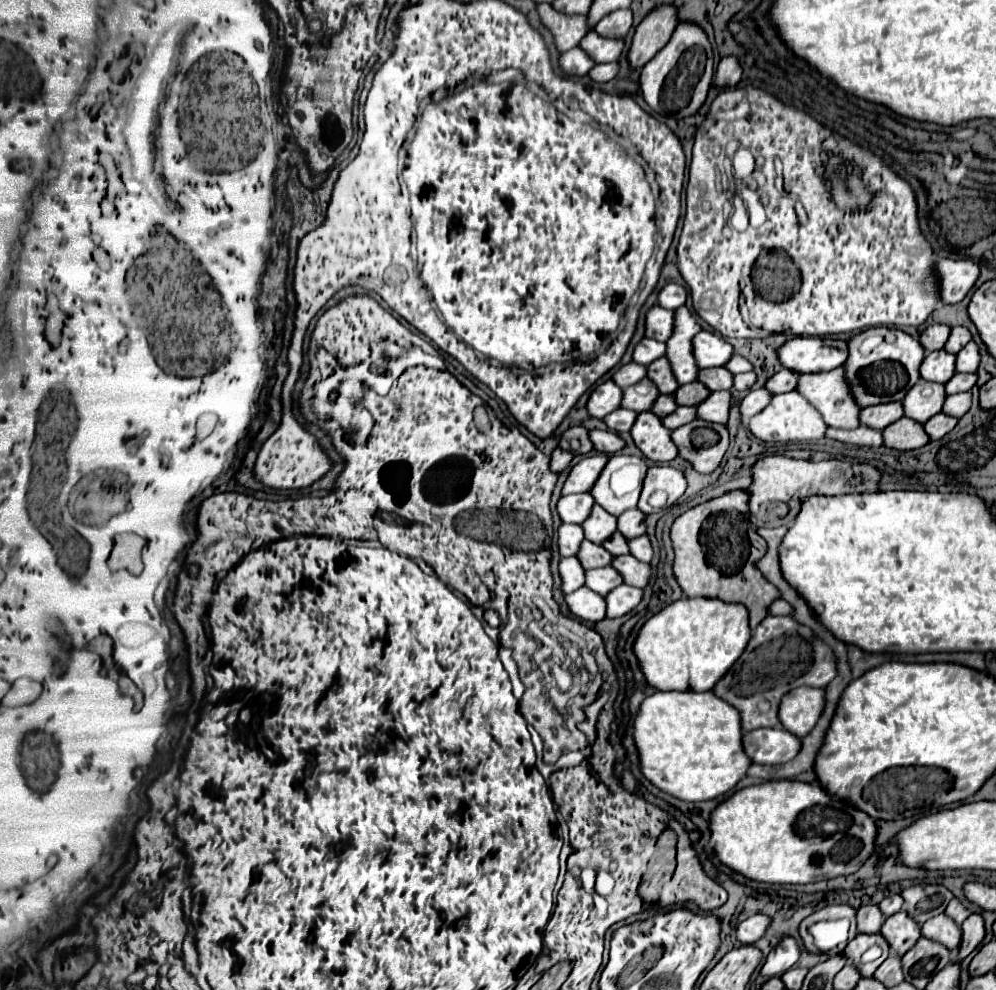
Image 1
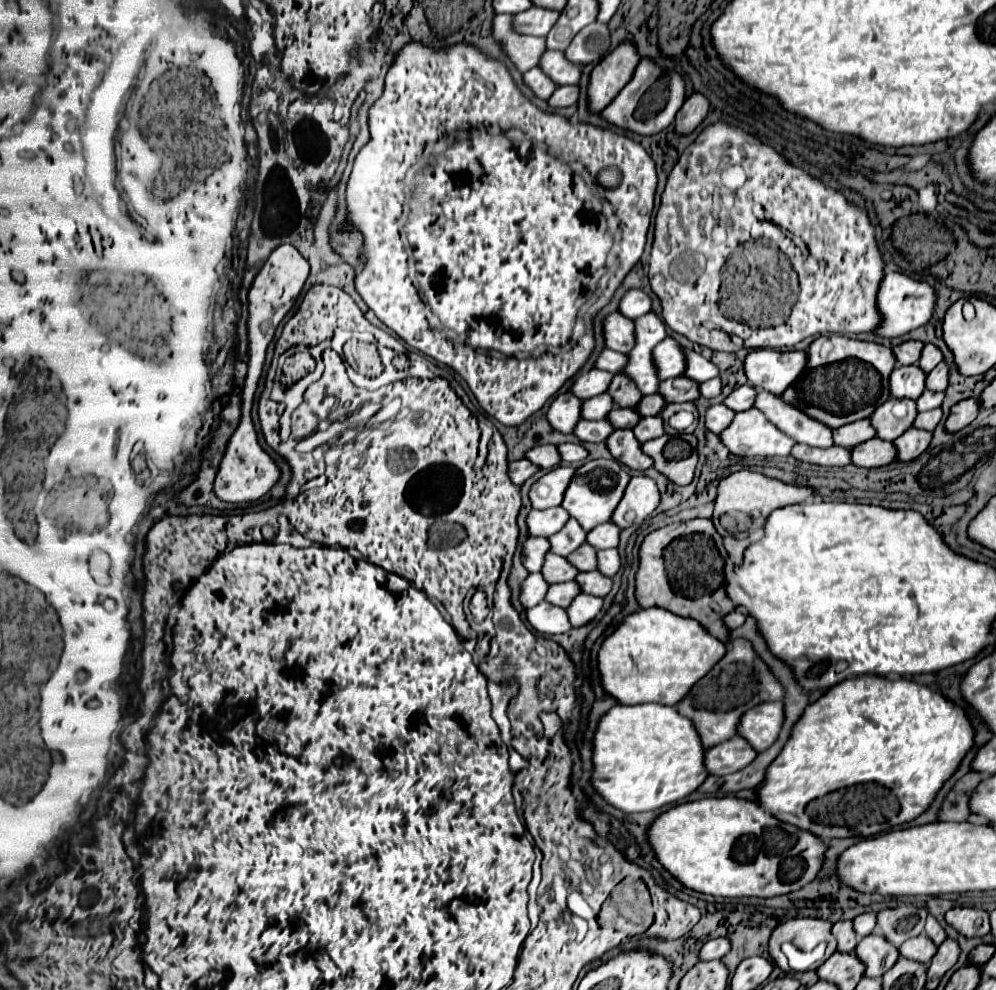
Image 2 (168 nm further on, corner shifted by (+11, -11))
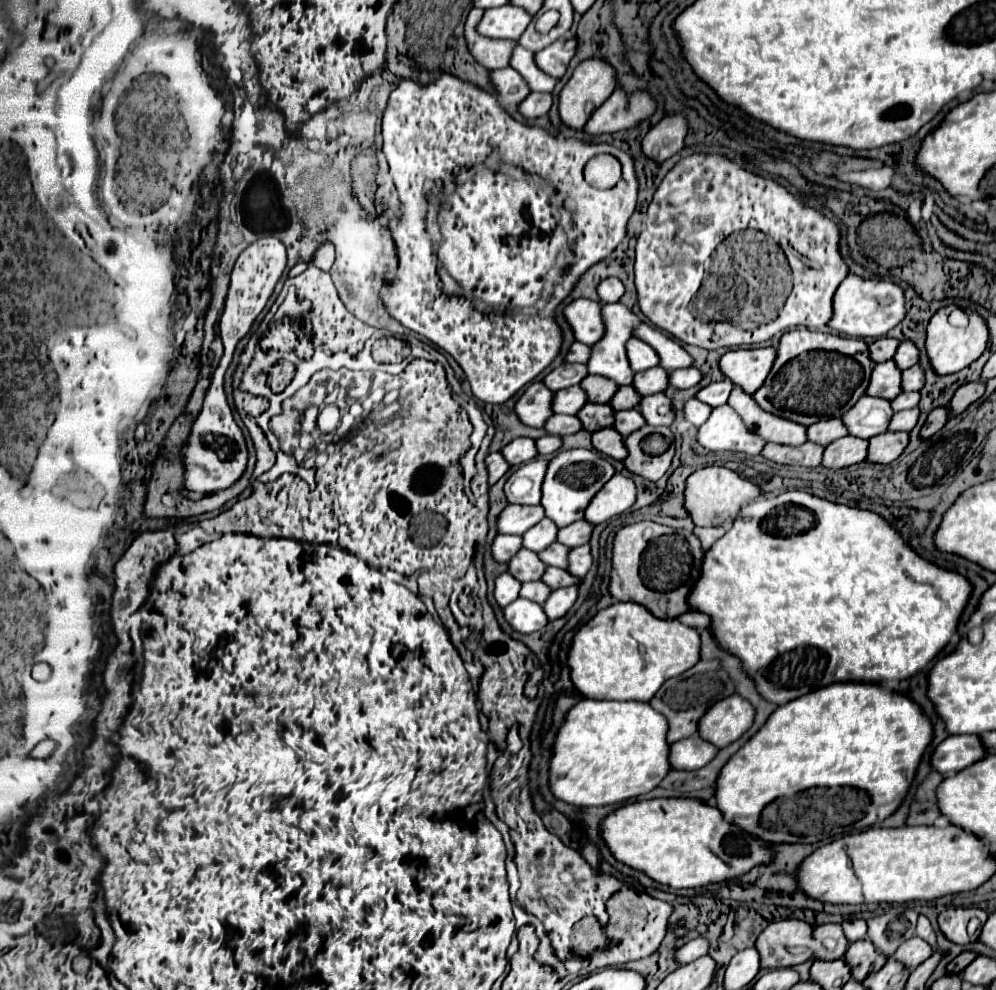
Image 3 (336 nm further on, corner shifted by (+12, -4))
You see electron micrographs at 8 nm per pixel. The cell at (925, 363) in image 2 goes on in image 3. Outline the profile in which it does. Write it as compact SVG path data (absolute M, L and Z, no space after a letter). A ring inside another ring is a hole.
M905 339L905 341L901 341L893 359L895 359L899 369L909 369L909 367L919 363L919 349L911 339Z

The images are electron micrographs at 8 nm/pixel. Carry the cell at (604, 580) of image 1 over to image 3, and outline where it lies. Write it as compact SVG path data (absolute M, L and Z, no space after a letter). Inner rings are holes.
M531 581L531 583L523 583L519 595L535 603L545 603L545 597L549 597L551 591L553 589L549 589L549 585L543 585L543 581Z

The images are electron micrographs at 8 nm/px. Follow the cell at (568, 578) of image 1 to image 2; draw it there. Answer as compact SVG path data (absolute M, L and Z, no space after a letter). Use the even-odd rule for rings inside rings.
M538 572L528 574L520 586L520 596L518 596L520 604L524 608L532 608L534 604L542 602L542 594L546 594L546 588L548 588L548 584L546 584L546 580L542 580L542 574L538 574Z

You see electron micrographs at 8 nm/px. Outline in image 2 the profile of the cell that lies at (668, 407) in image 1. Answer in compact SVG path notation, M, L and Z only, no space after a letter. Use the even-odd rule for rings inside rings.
M612 408L612 412L606 416L614 428L634 428L640 420L640 416L632 408Z

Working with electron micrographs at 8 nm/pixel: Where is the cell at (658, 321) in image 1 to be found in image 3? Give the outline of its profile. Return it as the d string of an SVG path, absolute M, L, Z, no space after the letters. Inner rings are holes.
M577 299L565 307L565 317L573 327L575 339L595 345L605 335L605 321L601 321L601 303L591 299Z

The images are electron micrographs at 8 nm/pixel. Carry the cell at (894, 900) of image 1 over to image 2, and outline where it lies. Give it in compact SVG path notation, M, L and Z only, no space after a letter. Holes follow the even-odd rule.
M866 912L866 914L860 914L852 920L854 924L854 932L856 932L856 938L862 940L864 936L868 936L874 928L874 922L876 922L876 914L874 912Z

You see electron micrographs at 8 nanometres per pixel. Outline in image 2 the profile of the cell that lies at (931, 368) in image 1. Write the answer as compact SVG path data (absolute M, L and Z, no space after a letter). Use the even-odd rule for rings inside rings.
M898 366L890 374L890 396L894 398L910 398L916 400L924 392L926 374L916 366Z

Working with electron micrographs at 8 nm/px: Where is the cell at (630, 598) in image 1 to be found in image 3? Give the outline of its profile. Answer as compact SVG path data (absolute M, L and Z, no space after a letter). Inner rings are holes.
M563 587L563 589L555 589L549 599L545 601L545 613L549 619L561 619L569 613L569 609L575 605L577 601L577 587Z

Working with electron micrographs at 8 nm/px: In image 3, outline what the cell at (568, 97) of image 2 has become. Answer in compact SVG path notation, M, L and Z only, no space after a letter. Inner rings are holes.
M531 93L521 105L519 111L523 113L523 117L527 119L535 119L545 115L553 105L553 95L551 93Z

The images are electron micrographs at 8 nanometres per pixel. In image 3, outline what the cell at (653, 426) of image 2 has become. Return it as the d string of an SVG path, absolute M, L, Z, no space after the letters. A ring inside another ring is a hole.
M629 409L629 411L617 411L615 413L615 429L621 433L621 435L629 435L637 429L641 429L645 425L645 419L641 417L641 411L639 409Z

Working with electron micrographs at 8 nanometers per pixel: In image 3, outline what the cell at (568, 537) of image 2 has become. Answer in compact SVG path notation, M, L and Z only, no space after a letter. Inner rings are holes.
M543 519L541 523L537 523L533 529L529 529L523 535L523 547L531 549L531 551L541 551L547 549L549 545L553 545L557 541L557 525L553 525L553 521Z

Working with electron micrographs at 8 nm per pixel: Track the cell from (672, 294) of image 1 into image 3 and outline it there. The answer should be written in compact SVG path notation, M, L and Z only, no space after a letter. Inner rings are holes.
M609 277L599 283L597 293L603 303L619 303L621 297L625 295L625 285L617 277Z

